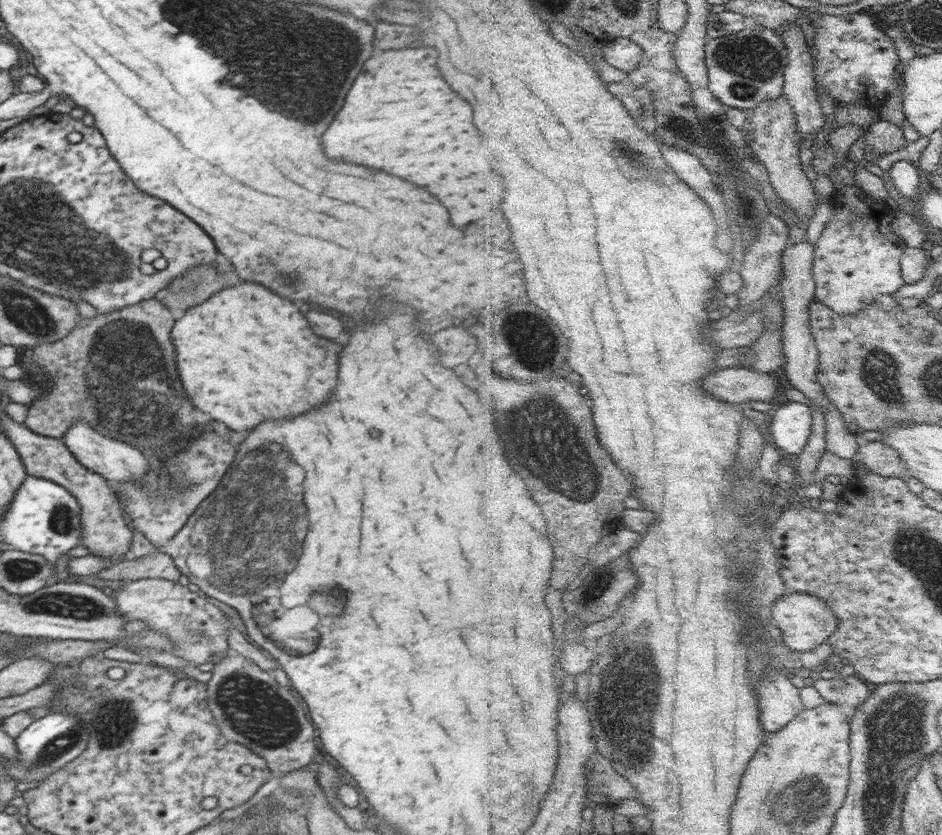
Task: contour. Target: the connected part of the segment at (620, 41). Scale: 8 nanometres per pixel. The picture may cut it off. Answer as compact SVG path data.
M620 36L605 42L605 59L607 62L625 72L632 74L643 61L644 49L638 42Z

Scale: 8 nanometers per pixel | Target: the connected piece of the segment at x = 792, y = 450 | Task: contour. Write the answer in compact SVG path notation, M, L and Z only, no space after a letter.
M783 400L770 414L771 440L794 456L804 452L813 433L815 416L808 404Z

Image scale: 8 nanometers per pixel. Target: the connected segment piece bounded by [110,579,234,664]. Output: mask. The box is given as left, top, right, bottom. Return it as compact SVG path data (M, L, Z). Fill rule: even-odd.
M134 579L110 594L115 598L116 611L124 621L140 620L146 624L146 629L161 632L169 640L177 642L182 652L176 653L176 657L189 663L202 664L229 651L226 639L229 629L234 628L230 620L218 606L210 604L196 592L190 592L187 586L168 579Z

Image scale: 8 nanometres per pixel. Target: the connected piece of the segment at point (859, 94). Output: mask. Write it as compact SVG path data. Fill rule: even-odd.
M868 11L852 14L827 14L815 22L815 48L817 58L815 73L817 82L823 85L835 106L869 107L877 112L877 118L885 109L892 90L901 88L902 72L898 66L903 62L897 42L888 32L880 30L874 16Z

